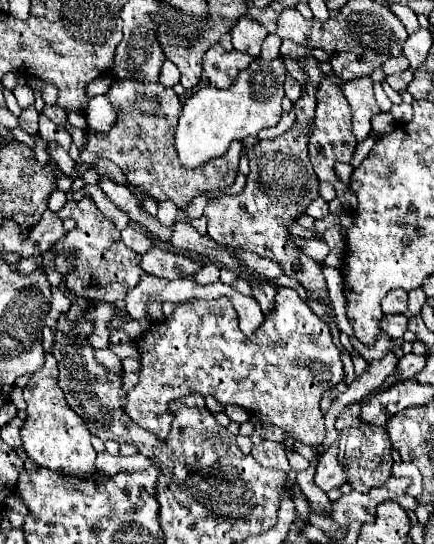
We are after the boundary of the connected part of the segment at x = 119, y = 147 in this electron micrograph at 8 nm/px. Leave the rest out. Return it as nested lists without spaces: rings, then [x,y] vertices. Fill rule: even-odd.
[[[117,81],[109,89],[109,99],[119,111],[119,117],[115,125],[107,133],[87,133],[87,143],[85,149],[81,151],[81,159],[75,165],[75,177],[83,175],[85,169],[95,167],[97,157],[107,157],[109,161],[117,163],[125,177],[129,179],[131,185],[143,187],[149,195],[153,195],[157,201],[171,199],[177,207],[185,209],[197,195],[225,189],[229,187],[235,177],[237,177],[237,163],[239,163],[239,153],[241,153],[241,143],[233,141],[229,147],[229,157],[219,157],[217,161],[209,161],[207,165],[201,165],[199,169],[187,169],[181,165],[175,145],[171,141],[173,129],[177,125],[179,113],[181,113],[181,103],[179,97],[173,93],[173,89],[163,87],[161,83],[149,83],[147,87],[139,81]],[[139,95],[147,95],[151,99],[159,101],[159,111],[155,115],[139,111],[133,103]]]

